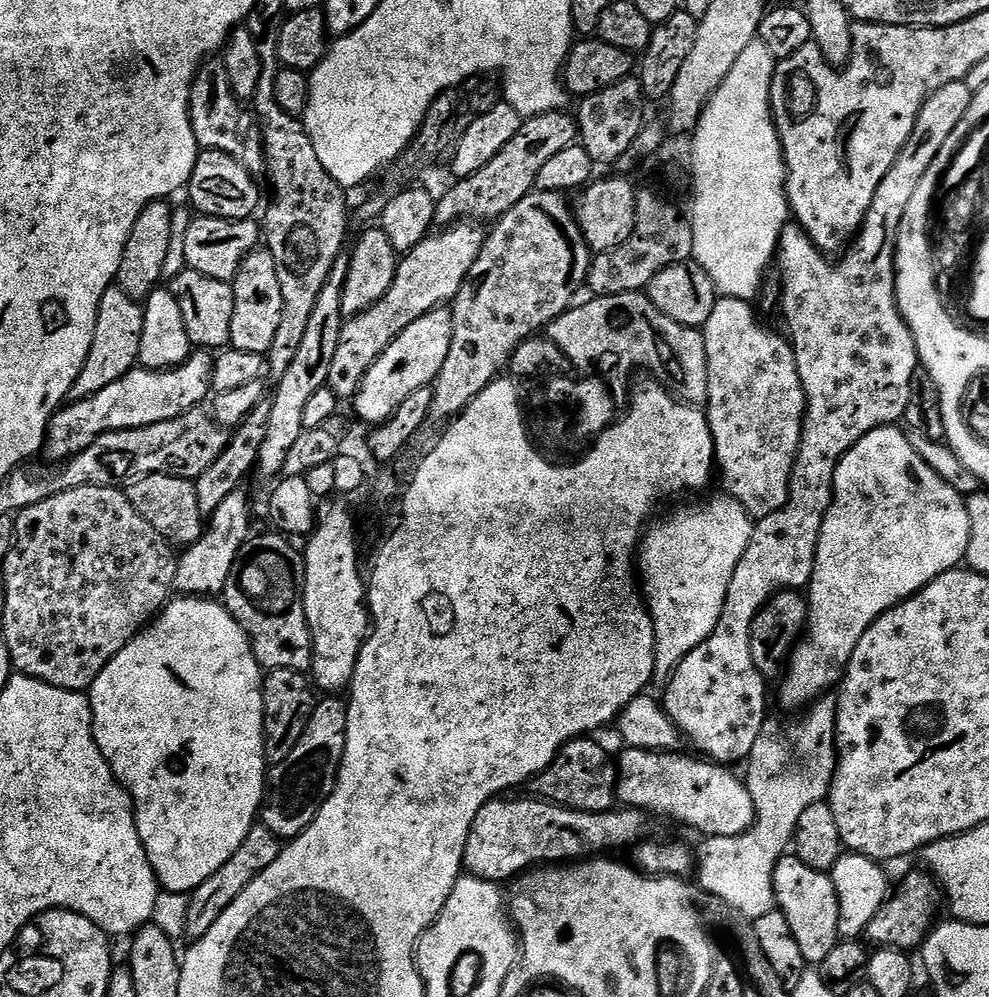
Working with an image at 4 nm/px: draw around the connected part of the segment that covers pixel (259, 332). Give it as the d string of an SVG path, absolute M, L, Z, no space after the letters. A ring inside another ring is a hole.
M266 250L251 252L230 283L234 290L234 319L230 321L230 347L234 350L246 350L246 354L264 356L274 343L274 333L278 331L282 319L282 289L278 283L274 258Z

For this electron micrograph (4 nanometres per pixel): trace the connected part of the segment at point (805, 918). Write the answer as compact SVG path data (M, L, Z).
M785 854L774 870L774 890L776 891L776 908L782 914L786 914L786 922L790 922L790 930L794 930L794 939L802 950L805 965L820 965L826 958L826 954L830 954L830 950L834 950L834 946L841 939L838 930L840 903L831 875L806 866L806 862L802 862L795 854Z

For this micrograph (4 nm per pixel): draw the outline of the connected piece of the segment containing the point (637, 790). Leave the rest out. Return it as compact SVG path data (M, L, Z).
M625 747L624 753L621 754L620 760L618 756L618 771L616 774L616 799L621 805L629 808L640 808L643 812L651 814L653 817L669 816L672 820L677 820L680 824L685 824L688 828L693 828L696 832L704 832L705 837L710 836L737 836L743 832L749 831L752 825L756 823L756 807L754 806L754 798L750 798L750 790L747 784L739 775L735 776L735 771L729 770L724 766L717 766L715 763L709 762L704 758L692 756L680 756L679 753L673 752L651 752L650 750L638 750L637 748Z

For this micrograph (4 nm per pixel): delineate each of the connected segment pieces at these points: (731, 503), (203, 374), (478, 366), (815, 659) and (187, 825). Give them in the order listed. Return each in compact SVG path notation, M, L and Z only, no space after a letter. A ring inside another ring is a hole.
M720 494L717 500L708 500L705 504L692 504L689 508L680 508L673 516L666 517L661 524L655 524L653 523L642 537L642 547L638 552L638 568L639 571L640 568L644 571L644 584L648 587L646 603L649 612L652 614L652 625L654 626L654 634L656 635L655 679L664 682L675 672L676 667L682 662L682 658L686 658L686 654L690 654L690 650L694 650L702 642L706 642L706 638L710 638L710 634L714 634L714 626L718 626L718 618L722 618L722 606L726 602L726 590L730 590L730 578L734 578L734 566L738 566L742 554L746 554L746 546L750 546L754 521L737 500L732 499L727 494Z
M196 350L188 357L188 361L178 368L167 370L153 370L143 366L137 366L131 372L127 372L118 382L110 382L106 390L98 390L98 394L87 396L84 400L72 400L67 406L53 416L48 423L48 432L44 436L43 455L48 455L52 462L63 462L76 456L90 442L94 442L102 434L117 432L118 430L134 430L154 426L158 422L166 422L170 418L178 418L184 412L199 409L204 399L209 399L212 392L212 361L213 357L207 351Z
M533 190L529 196L522 198L522 202L518 202L518 206L514 206L514 210L510 210L502 217L501 220L495 221L491 225L492 233L489 231L484 238L484 245L478 254L478 258L474 262L474 266L470 270L470 274L462 282L462 290L458 290L455 300L450 305L452 313L452 337L450 338L450 350L446 354L446 362L442 362L442 370L436 376L434 381L434 391L432 401L430 402L430 410L428 411L428 424L440 424L444 426L453 418L460 415L468 403L478 394L482 394L482 390L486 390L486 386L492 383L501 375L500 368L507 369L511 358L516 353L516 347L522 341L535 337L537 334L543 333L549 324L553 324L564 312L573 307L574 301L577 299L576 288L583 289L588 279L588 271L594 259L594 253L591 248L584 242L584 235L580 232L580 227L576 225L576 218L573 209L570 207L569 197L562 192L542 192Z
M896 426L879 428L866 438L862 438L852 449L838 462L834 470L834 482L832 483L832 505L822 522L822 534L818 538L816 547L816 565L812 582L806 589L808 602L808 622L806 625L806 638L801 639L793 648L790 659L786 664L780 684L780 704L784 708L796 708L804 710L816 703L821 696L831 693L844 678L844 669L848 667L850 658L854 654L854 646L862 639L862 634L877 620L884 612L889 612L903 600L908 600L916 592L923 590L930 581L938 578L944 572L950 572L964 560L964 555L970 542L970 514L964 505L965 497L952 484L947 484L922 457L916 453L916 448L900 433L901 429Z
M173 599L144 631L138 633L137 636L109 662L106 670L102 670L102 674L98 674L98 678L90 689L90 699L92 701L92 736L96 739L98 750L108 759L108 765L112 767L112 774L116 777L116 783L121 784L125 792L132 797L132 806L136 809L138 838L142 838L142 846L146 850L146 858L150 858L150 866L152 867L153 874L156 875L159 887L163 889L163 891L165 888L168 892L184 892L183 894L195 892L198 886L202 886L202 882L206 882L206 878L210 878L218 870L222 870L222 866L226 866L226 862L230 862L234 850L238 850L238 846L242 846L246 834L250 834L253 824L257 823L260 805L264 803L264 794L266 791L266 761L264 759L264 676L262 675L261 666L256 660L256 655L252 652L252 643L248 641L248 635L244 633L239 622L228 613L228 609L224 607L223 603L217 602L215 599Z

